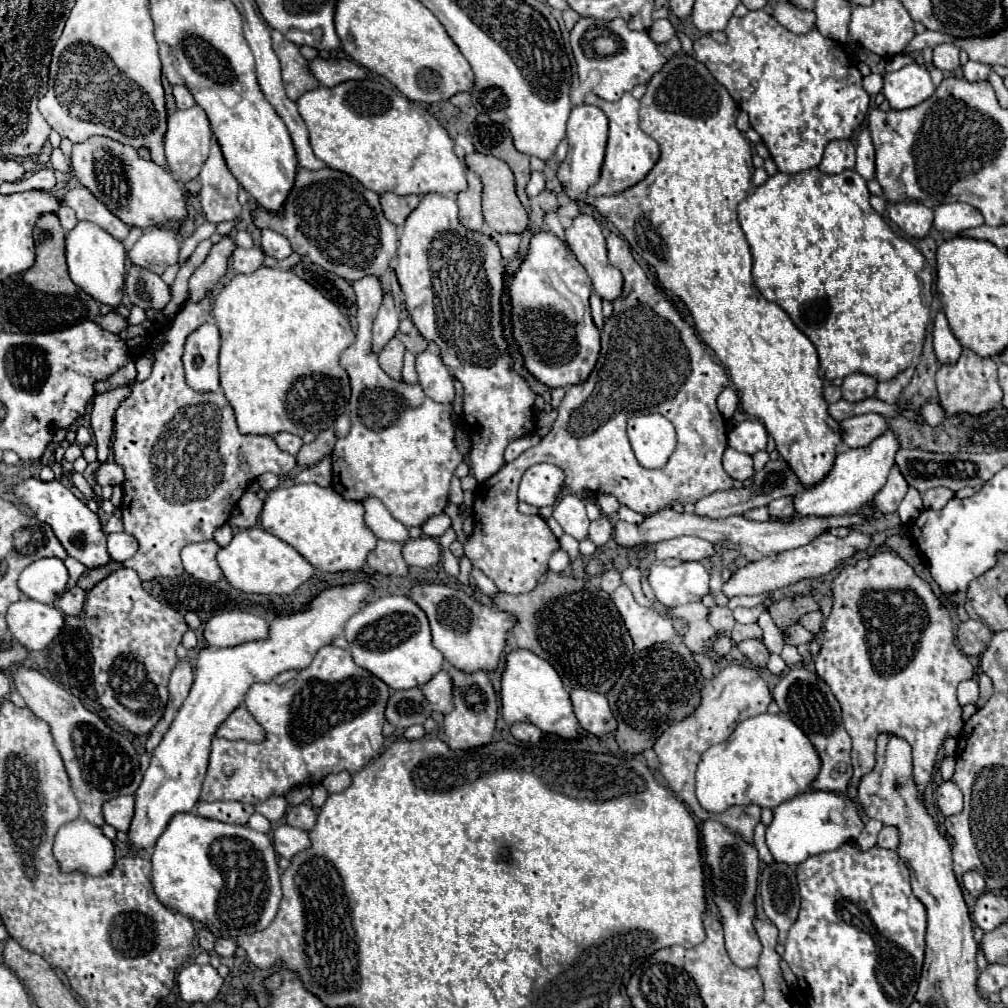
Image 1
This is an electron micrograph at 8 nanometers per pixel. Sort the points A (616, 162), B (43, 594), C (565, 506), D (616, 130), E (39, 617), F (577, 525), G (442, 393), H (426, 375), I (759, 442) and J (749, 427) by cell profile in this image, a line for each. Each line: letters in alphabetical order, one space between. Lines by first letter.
A D
B
C F
E
G H
I J

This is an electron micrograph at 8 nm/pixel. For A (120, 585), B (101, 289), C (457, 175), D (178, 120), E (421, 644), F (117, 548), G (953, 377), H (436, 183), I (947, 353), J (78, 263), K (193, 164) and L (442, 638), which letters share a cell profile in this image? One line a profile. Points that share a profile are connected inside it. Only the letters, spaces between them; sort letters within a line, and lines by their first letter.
A
B J
C H
D K
E
F
G
I
L

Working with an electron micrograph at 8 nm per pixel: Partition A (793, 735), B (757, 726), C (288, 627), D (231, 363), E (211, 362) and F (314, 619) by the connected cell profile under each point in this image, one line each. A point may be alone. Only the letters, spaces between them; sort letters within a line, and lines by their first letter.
A B
C F
D
E

